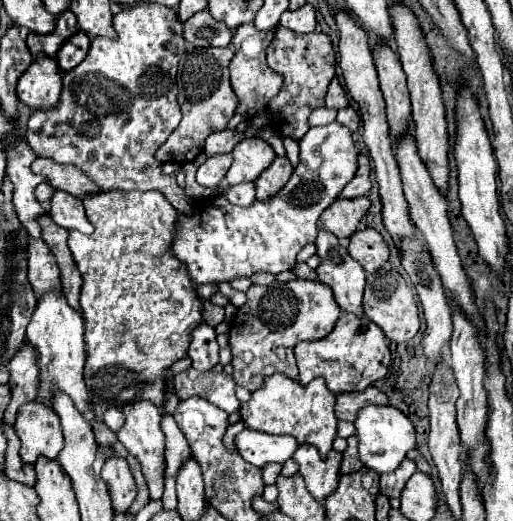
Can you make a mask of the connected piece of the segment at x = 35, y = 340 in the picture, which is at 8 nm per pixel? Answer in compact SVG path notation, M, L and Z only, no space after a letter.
M54 289L46 295L42 295L36 303L36 309L32 313L32 321L28 325L28 331L26 331L26 339L38 349L40 353L40 391L38 391L38 401L42 403L50 403L50 395L52 395L52 389L60 389L64 393L68 393L74 401L74 405L82 411L82 415L88 419L88 423L94 419L94 413L88 405L88 391L86 391L86 385L84 385L84 377L82 377L82 371L84 371L84 359L86 359L86 353L84 353L84 321L82 321L82 315L68 307L66 303L66 295L62 289Z

